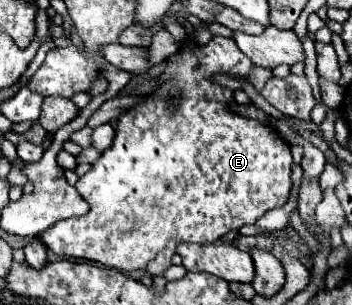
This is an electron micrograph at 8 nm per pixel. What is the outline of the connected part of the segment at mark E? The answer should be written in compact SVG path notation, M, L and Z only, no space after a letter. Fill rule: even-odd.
M212 37L208 45L180 49L172 55L158 91L118 119L112 147L78 179L76 191L90 205L90 211L82 217L58 221L42 231L42 243L56 255L90 259L126 273L146 269L148 261L152 261L170 239L178 239L180 243L210 243L232 229L256 223L266 211L282 207L292 189L294 159L290 145L258 119L244 119L232 113L228 109L228 103L234 101L232 91L212 81L216 73L248 77L250 69L252 61L234 45L234 39L224 37Z

